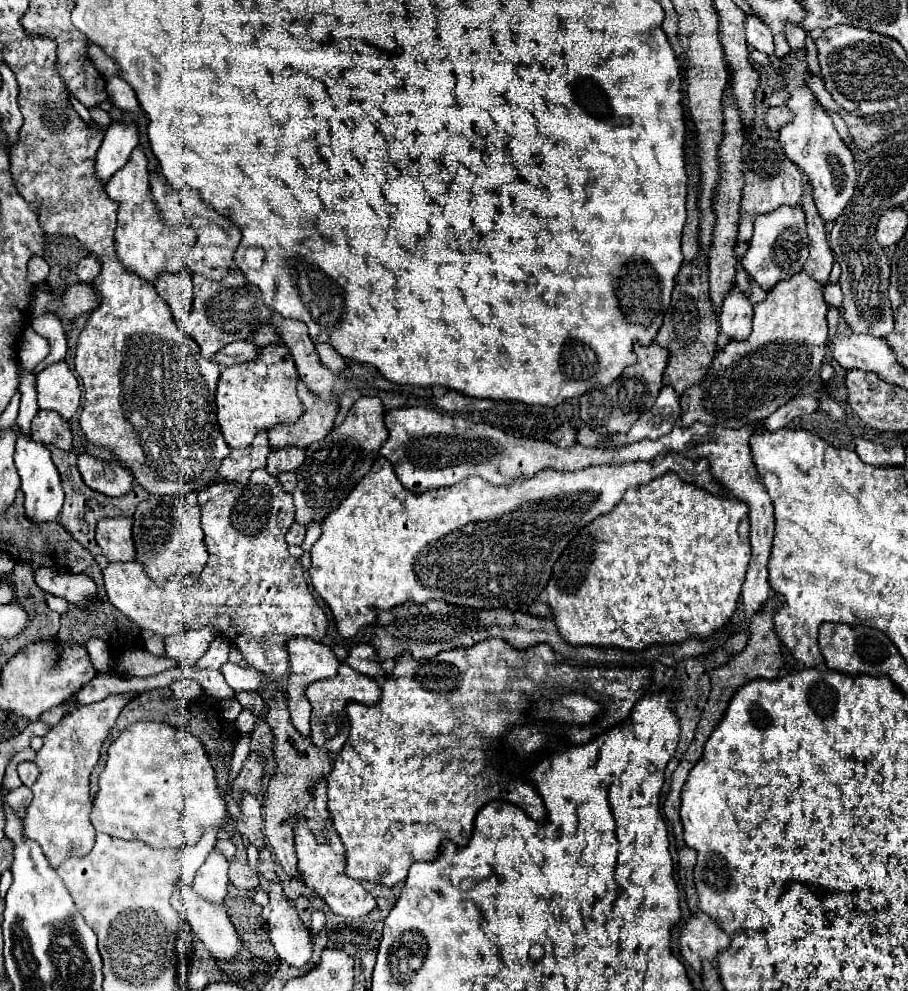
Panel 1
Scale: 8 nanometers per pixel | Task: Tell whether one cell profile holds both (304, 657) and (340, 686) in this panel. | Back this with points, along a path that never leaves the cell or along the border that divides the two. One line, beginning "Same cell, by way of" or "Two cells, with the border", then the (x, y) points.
Two cells, with the border (309, 737), (311, 735), (312, 705), (306, 696), (306, 690), (310, 684), (318, 680), (335, 678), (341, 663)

